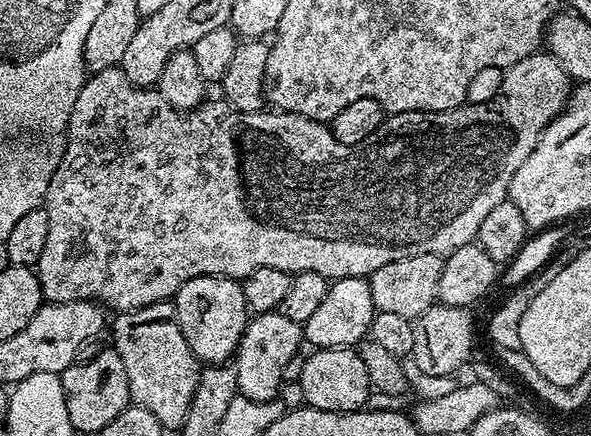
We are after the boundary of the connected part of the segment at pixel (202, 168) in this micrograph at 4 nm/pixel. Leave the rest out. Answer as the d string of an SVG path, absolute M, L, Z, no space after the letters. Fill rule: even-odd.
M548 53L528 55L527 57L523 57L523 61L511 65L502 75L505 76L501 79L501 88L498 89L497 96L494 99L487 100L486 103L470 102L468 105L454 107L452 111L398 111L390 114L385 122L379 125L379 129L375 129L375 133L371 133L371 137L367 137L367 141L359 141L359 145L348 147L339 141L335 141L332 130L326 124L318 123L316 119L307 119L302 115L294 115L292 113L278 113L273 109L236 111L234 107L229 106L224 101L218 101L218 103L206 101L200 107L195 108L195 110L182 113L176 111L171 105L167 105L167 101L163 101L161 94L154 88L137 87L131 81L127 81L127 77L121 72L120 66L103 69L102 71L94 71L86 78L83 89L79 89L79 97L75 97L75 105L71 109L71 117L69 118L69 130L65 132L65 152L59 161L57 172L51 177L51 185L45 194L43 206L47 213L47 221L51 221L51 226L47 228L47 246L43 248L43 257L39 257L35 268L37 280L41 286L42 300L46 303L66 303L67 301L87 301L91 299L93 302L101 304L102 307L108 309L110 312L120 313L122 311L143 309L152 303L172 300L179 288L188 279L203 277L204 275L226 275L228 279L244 281L255 269L279 269L280 271L289 272L292 276L299 273L317 273L319 277L332 281L334 279L347 279L350 277L368 277L373 274L375 269L383 269L383 265L391 265L391 261L403 261L407 257L419 257L419 253L431 253L432 255L440 255L442 257L450 255L455 249L459 249L463 245L476 240L479 233L479 225L483 225L483 220L487 218L487 213L491 213L491 209L495 209L495 205L499 205L507 198L509 186L511 185L511 177L515 177L515 173L519 173L519 165L523 165L523 161L527 161L527 157L531 157L531 149L535 149L537 138L541 136L543 129L547 129L549 122L556 115L560 115L565 109L565 104L569 102L571 94L569 74L563 70L553 55Z

